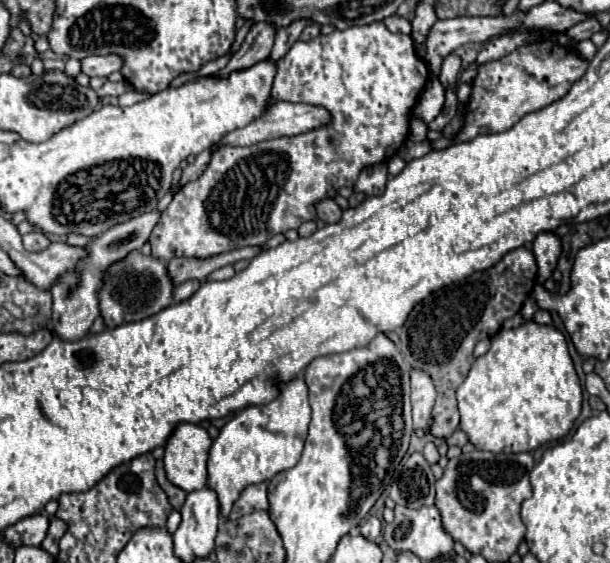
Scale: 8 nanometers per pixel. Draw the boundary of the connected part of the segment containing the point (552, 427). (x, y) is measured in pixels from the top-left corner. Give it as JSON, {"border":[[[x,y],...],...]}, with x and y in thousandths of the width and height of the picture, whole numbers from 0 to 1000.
{"border":[[[862,533],[862,540],[856,544],[856,561],[862,572],[843,586],[820,586],[807,600],[803,622],[793,632],[780,636],[764,675],[748,693],[754,760],[764,767],[770,789],[777,789],[780,799],[797,799],[810,806],[875,803],[882,792],[895,785],[925,778],[934,767],[941,746],[951,739],[954,689],[938,636],[931,629],[928,600],[918,586],[905,579],[885,579],[872,572],[872,558],[875,558],[875,536]]]}

